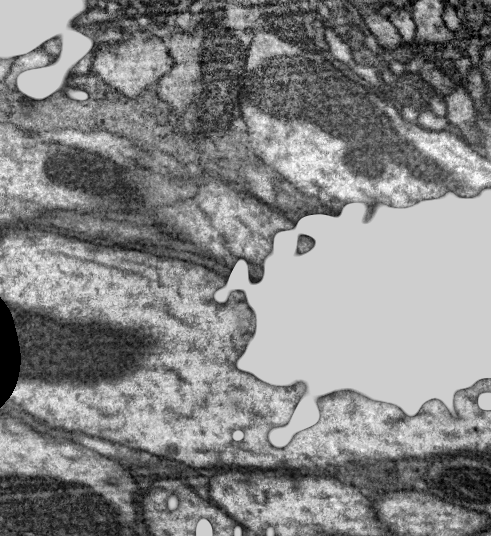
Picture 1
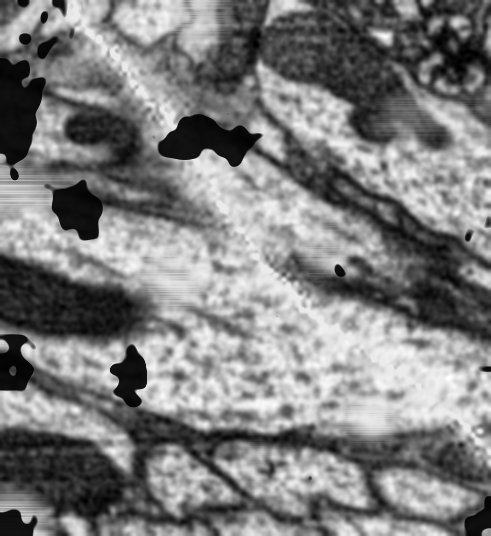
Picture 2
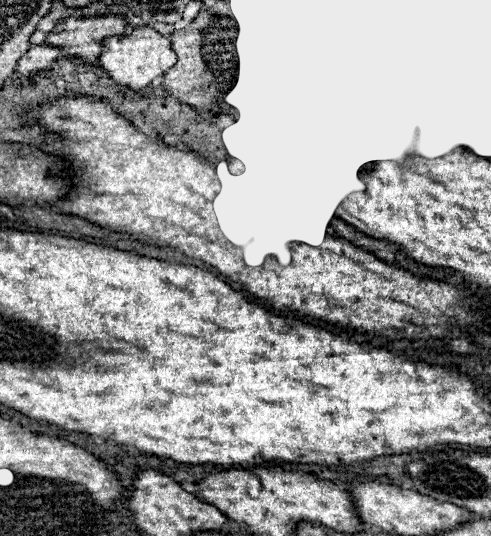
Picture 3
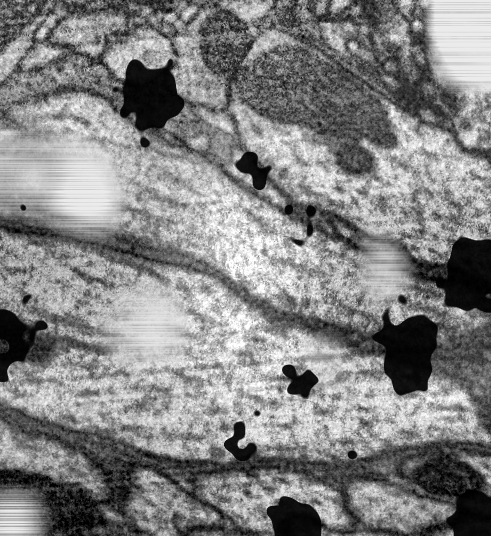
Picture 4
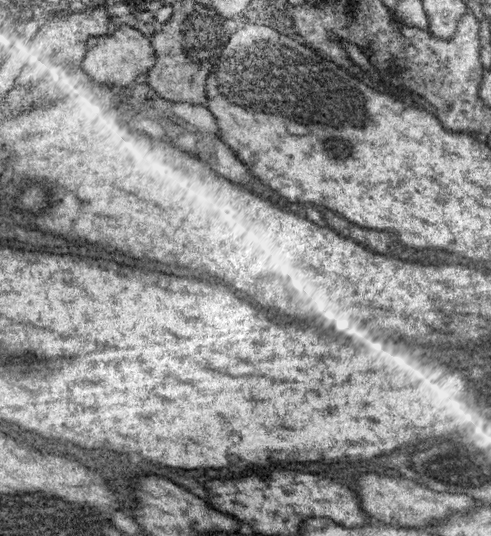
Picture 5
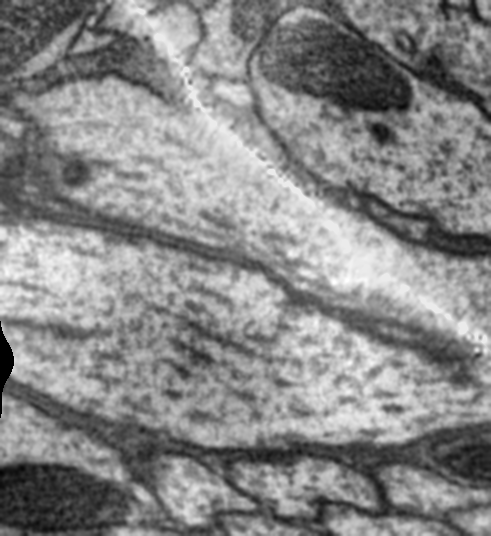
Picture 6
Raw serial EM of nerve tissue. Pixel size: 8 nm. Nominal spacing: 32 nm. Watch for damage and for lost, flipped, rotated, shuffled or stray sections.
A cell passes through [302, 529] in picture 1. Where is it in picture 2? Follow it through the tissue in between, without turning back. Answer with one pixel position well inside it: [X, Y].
[286, 479]

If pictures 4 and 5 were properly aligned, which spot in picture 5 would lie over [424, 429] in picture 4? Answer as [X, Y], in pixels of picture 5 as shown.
[440, 422]

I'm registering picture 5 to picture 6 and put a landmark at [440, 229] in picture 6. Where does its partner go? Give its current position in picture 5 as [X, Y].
[401, 241]

